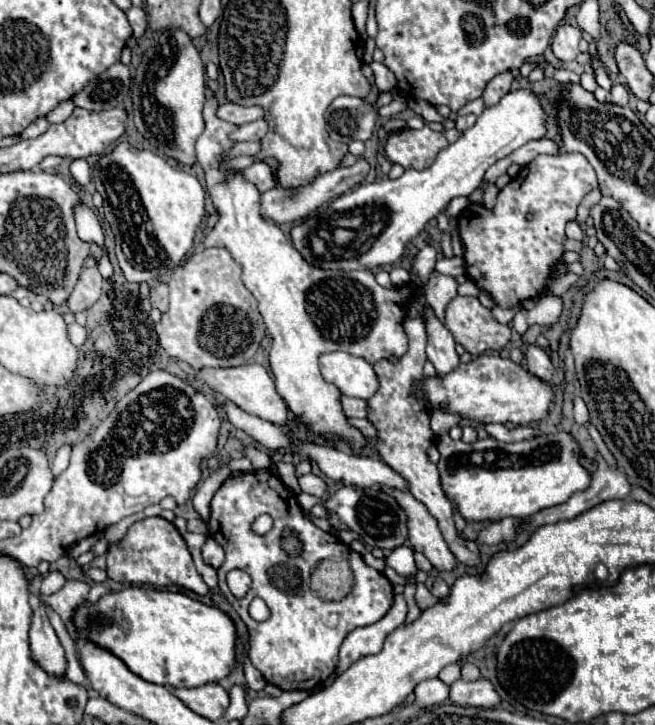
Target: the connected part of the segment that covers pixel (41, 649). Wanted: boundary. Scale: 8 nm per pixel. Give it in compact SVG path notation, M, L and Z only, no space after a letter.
M41 603L41 609L33 611L33 623L31 623L31 659L49 675L53 677L65 677L67 671L67 659L65 651L45 615L45 605Z

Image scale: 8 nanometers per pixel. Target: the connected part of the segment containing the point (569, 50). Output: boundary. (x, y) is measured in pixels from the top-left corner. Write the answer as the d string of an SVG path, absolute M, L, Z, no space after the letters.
M561 25L553 35L553 55L559 61L573 61L579 55L579 39L581 29L573 25Z

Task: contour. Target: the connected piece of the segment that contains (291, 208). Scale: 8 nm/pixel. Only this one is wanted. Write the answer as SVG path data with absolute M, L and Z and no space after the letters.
M359 159L351 167L339 167L335 171L317 175L307 185L301 185L301 187L295 187L295 189L283 189L283 187L269 189L269 191L265 191L261 195L261 213L263 213L263 217L267 217L267 219L271 219L275 223L293 223L293 221L299 221L303 217L307 217L309 211L315 211L315 209L323 207L327 201L337 199L341 193L345 193L345 191L353 189L355 185L359 185L365 179L367 171L369 171L369 163L365 159Z

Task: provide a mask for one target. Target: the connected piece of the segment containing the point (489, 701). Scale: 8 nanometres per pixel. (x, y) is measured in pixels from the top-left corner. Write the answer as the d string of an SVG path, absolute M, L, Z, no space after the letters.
M477 679L477 681L455 681L449 687L449 699L455 705L471 705L471 707L495 707L501 703L501 697L493 689L491 681Z

